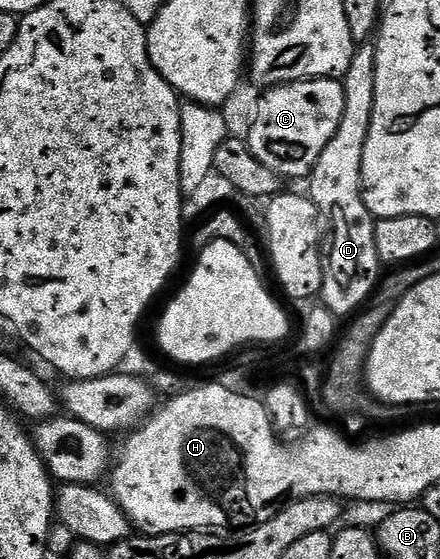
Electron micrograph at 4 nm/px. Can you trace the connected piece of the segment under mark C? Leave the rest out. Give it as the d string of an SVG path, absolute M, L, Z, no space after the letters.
M325 77L323 79L299 79L296 83L281 83L279 87L270 87L263 92L264 95L256 103L256 116L248 127L246 142L249 151L266 169L275 175L288 179L300 179L311 175L322 149L334 137L338 129L338 121L342 121L344 108L344 85L339 78Z

